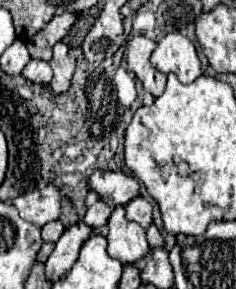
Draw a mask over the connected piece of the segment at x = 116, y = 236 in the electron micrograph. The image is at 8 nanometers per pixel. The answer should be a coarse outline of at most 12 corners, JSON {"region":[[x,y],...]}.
{"region":[[124,206],[108,220],[108,254],[122,264],[146,256],[146,230],[126,220]]}

